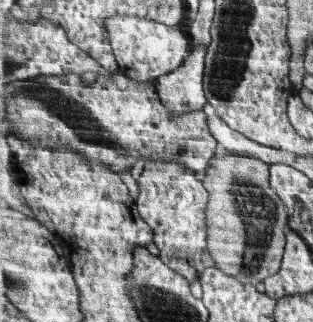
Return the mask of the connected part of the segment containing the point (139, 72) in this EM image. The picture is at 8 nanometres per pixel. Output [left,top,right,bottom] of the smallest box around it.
[105,16,193,82]

